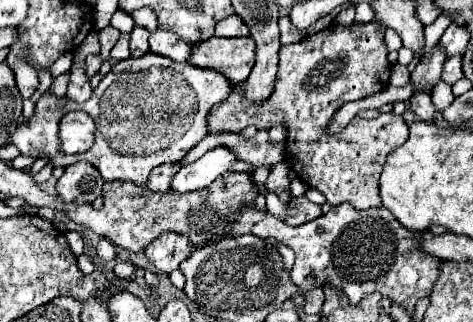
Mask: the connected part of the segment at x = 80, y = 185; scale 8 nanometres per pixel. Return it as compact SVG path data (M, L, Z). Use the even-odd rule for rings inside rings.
M77 161L69 165L57 181L57 195L65 203L91 205L101 195L103 183L103 177L93 169L93 165L89 165L89 161Z

